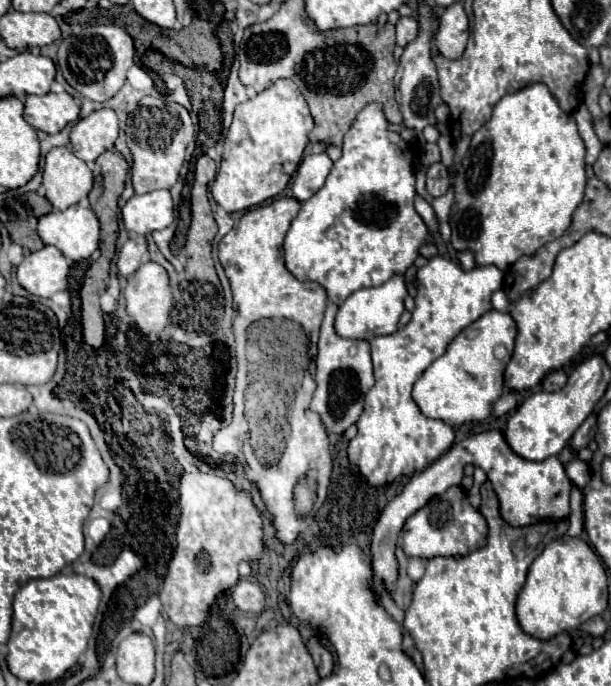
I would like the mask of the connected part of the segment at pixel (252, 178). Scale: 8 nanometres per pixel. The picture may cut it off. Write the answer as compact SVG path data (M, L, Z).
M278 79L254 99L240 103L226 133L218 175L210 185L214 201L224 211L234 213L262 205L282 193L302 159L312 127L308 103L304 103L304 95L296 91L290 79Z

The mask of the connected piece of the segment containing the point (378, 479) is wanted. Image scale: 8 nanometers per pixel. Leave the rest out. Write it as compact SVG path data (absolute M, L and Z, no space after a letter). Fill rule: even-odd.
M430 257L416 275L418 293L410 323L392 335L370 341L376 383L366 395L364 411L356 423L358 433L348 445L348 461L372 487L384 487L398 477L412 477L452 447L454 427L440 419L428 419L412 399L412 387L464 327L492 309L490 297L502 287L502 281L504 273L494 265L474 267L466 273L444 257Z

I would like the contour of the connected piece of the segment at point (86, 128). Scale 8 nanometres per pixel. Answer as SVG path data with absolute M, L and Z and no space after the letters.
M112 109L92 111L88 117L76 121L70 131L70 147L82 161L94 161L104 151L114 149L118 137L118 117Z

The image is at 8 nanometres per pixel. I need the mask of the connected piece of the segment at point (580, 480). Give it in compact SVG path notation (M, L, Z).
M572 459L566 465L566 473L568 473L568 477L574 481L574 485L578 489L582 489L590 481L590 467L588 467L588 463L584 463L580 459Z

